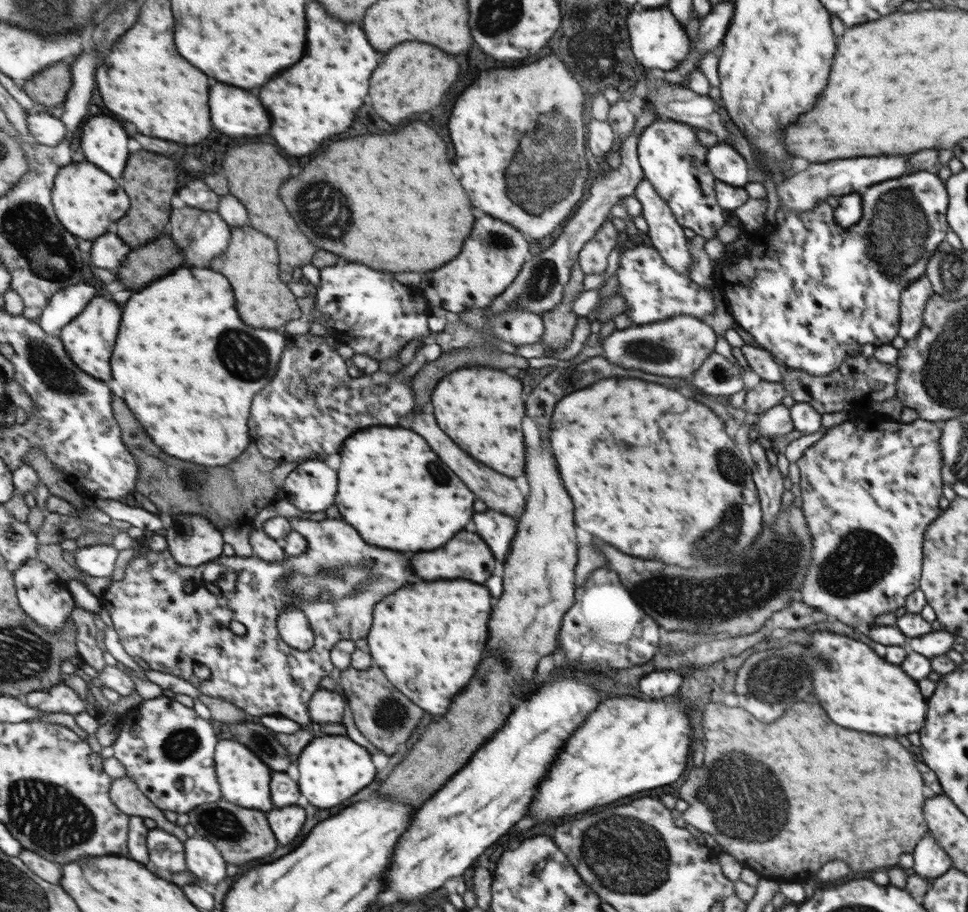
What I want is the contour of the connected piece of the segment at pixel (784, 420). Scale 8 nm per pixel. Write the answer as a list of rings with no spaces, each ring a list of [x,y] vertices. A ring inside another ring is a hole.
[[[781,403],[765,412],[749,414],[748,420],[755,426],[754,435],[763,442],[774,436],[785,436],[794,429],[790,419],[790,409]]]

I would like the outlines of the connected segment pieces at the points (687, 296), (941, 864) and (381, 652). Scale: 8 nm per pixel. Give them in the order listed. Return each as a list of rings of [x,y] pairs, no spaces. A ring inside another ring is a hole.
[[[652,246],[623,248],[620,257],[617,274],[612,282],[615,282],[614,289],[617,294],[624,298],[624,314],[633,325],[649,326],[651,323],[675,318],[677,315],[692,316],[699,320],[712,316],[715,310],[712,293],[709,295],[704,288],[689,278],[675,273]]]
[[[923,836],[921,844],[917,844],[915,852],[915,864],[913,872],[928,882],[947,872],[951,867],[951,860],[948,853],[940,847],[937,840],[931,836]]]
[[[435,580],[417,582],[399,588],[397,592],[385,596],[372,610],[372,626],[368,635],[367,650],[373,664],[377,665],[387,680],[397,684],[400,692],[412,700],[413,704],[424,709],[429,715],[443,716],[448,711],[451,696],[461,692],[467,680],[473,676],[475,666],[481,660],[483,644],[487,638],[489,620],[489,592],[469,580]]]

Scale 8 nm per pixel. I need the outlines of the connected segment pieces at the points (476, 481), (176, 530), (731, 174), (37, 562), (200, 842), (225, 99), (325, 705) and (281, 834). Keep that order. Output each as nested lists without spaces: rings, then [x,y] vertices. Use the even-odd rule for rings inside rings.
[[[417,412],[411,418],[411,426],[413,432],[421,432],[421,436],[425,436],[425,440],[429,440],[429,444],[433,444],[433,452],[437,452],[437,456],[441,456],[441,460],[445,460],[445,464],[449,464],[449,468],[453,468],[453,472],[457,472],[457,476],[461,476],[461,480],[465,480],[465,484],[469,484],[469,488],[473,488],[473,492],[479,494],[478,498],[485,504],[487,509],[496,510],[512,516],[515,520],[523,514],[525,510],[526,500],[519,493],[519,489],[515,487],[514,480],[511,477],[501,476],[497,472],[493,472],[491,468],[479,464],[477,460],[473,460],[471,456],[467,456],[461,448],[457,448],[435,424],[433,416],[429,412]]]
[[[175,516],[163,536],[175,560],[189,567],[213,563],[225,550],[221,530],[203,516]]]
[[[717,143],[708,148],[708,167],[716,180],[733,187],[742,187],[749,181],[749,171],[745,172],[745,160],[727,143]]]
[[[40,558],[28,560],[27,563],[16,570],[17,588],[19,588],[19,600],[21,608],[29,613],[45,630],[50,633],[58,633],[67,618],[72,616],[72,610],[76,607],[76,600],[69,590],[67,582],[60,577],[46,562]]]
[[[193,836],[189,840],[189,848],[185,842],[185,850],[189,860],[189,870],[197,878],[207,880],[209,884],[219,884],[227,878],[227,862],[213,842]]]
[[[215,84],[211,92],[215,128],[229,136],[261,136],[271,128],[271,116],[259,96],[231,84]]]
[[[321,689],[313,696],[312,703],[309,704],[309,712],[312,714],[314,724],[341,723],[347,704],[348,702],[341,698],[341,694]]]
[[[301,806],[275,808],[273,812],[269,812],[269,822],[273,824],[273,832],[277,832],[277,840],[287,846],[299,836],[305,824],[305,810]]]

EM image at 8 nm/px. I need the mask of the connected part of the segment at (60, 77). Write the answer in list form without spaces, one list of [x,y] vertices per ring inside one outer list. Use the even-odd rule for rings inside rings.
[[[62,61],[37,73],[33,79],[23,84],[23,90],[35,103],[42,103],[45,108],[50,110],[50,108],[61,106],[66,102],[68,92],[71,90],[73,83],[74,76],[71,61]]]

